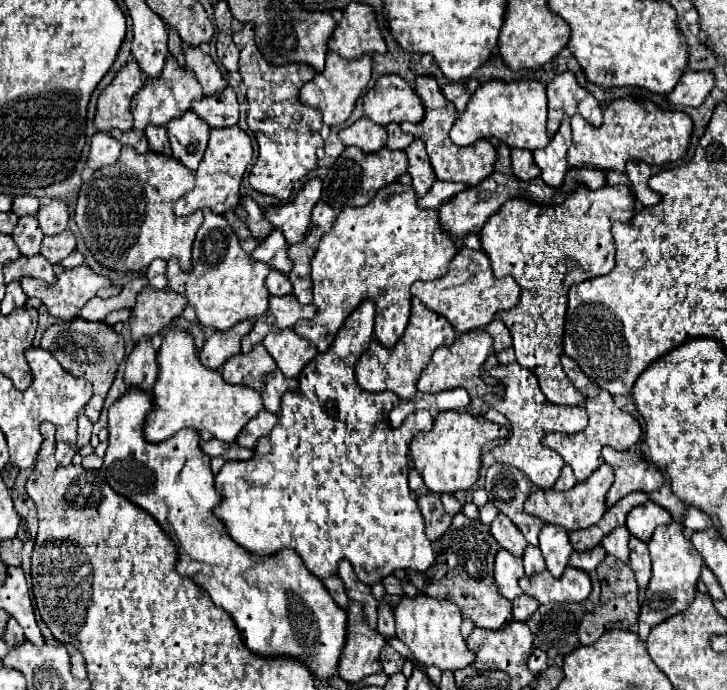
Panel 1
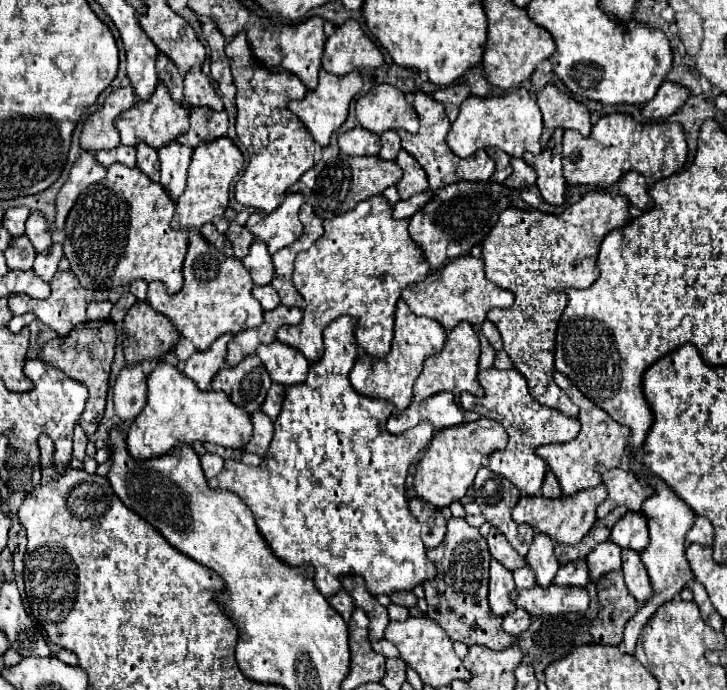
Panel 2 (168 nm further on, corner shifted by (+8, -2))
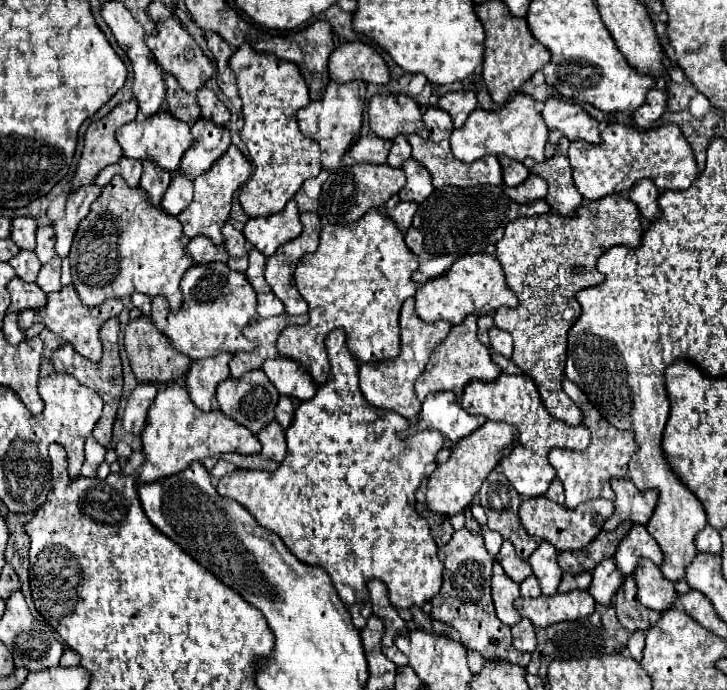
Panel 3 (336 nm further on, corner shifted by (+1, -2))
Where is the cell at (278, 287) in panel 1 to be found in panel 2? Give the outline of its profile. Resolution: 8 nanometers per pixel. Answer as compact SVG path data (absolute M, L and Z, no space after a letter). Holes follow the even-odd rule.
M266 284L266 286L254 286L252 294L254 294L256 300L262 304L264 310L270 310L270 308L274 308L276 304L280 304L278 292L272 288L272 284Z

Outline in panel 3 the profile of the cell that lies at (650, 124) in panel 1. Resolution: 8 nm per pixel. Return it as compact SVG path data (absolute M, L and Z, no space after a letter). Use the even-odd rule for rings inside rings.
M609 124L601 132L603 144L585 144L583 140L571 142L569 162L573 182L583 198L599 200L609 194L627 192L635 182L649 178L659 190L687 190L697 178L697 162L693 150L677 124L665 124L653 130L637 130L623 124Z

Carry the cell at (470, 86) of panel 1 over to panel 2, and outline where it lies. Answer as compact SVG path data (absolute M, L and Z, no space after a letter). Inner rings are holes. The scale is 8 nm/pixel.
M454 84L454 86L448 86L448 88L440 88L432 94L434 100L442 102L444 108L446 108L446 114L450 118L450 122L456 120L458 116L458 108L460 104L470 96L470 86L468 84Z

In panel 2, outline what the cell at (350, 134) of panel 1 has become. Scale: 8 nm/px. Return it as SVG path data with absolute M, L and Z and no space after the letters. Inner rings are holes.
M356 126L354 130L340 134L338 136L338 146L344 154L352 154L352 156L372 156L380 152L380 136L368 132L362 126Z

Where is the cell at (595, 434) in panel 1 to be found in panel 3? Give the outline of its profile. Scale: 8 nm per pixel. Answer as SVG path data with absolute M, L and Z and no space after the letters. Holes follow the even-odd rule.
M567 378L563 380L563 390L581 408L583 424L589 426L589 430L591 430L591 444L583 452L559 450L559 448L549 452L549 462L557 470L557 478L563 482L563 488L565 488L565 508L577 508L581 502L595 500L595 498L613 500L613 490L611 490L609 480L627 478L627 464L629 464L631 456L639 450L639 446L633 438L633 432L623 432L623 430L611 428L611 424L607 424L607 420L603 420L603 416L591 406L587 396L571 380L567 380Z

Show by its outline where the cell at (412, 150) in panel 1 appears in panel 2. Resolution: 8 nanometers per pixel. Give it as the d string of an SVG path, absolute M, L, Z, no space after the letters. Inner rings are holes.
M402 150L402 152L398 154L396 162L398 162L398 166L400 166L402 172L404 172L402 180L396 184L400 198L406 200L406 198L410 198L410 196L414 196L414 194L418 194L418 192L428 190L426 172L420 168L420 164L414 160L412 154L408 154L406 150Z

